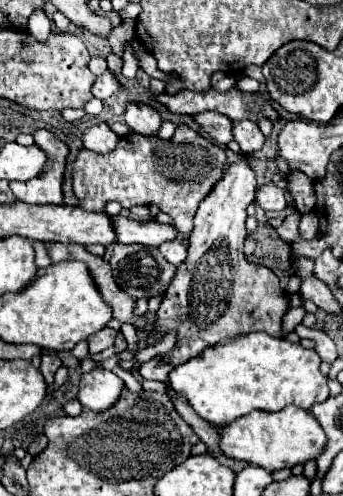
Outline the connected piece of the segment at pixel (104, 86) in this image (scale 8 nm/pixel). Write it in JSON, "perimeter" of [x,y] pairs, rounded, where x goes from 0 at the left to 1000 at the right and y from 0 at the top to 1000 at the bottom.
{"perimeter":[[[309,143],[303,151],[292,151],[292,155],[280,159],[280,167],[274,167],[274,175],[268,175],[268,188],[274,188],[280,200],[303,204],[309,196],[344,188],[350,179],[356,179],[356,175],[350,175],[350,167],[338,163],[332,147],[327,147],[327,143]]]}

